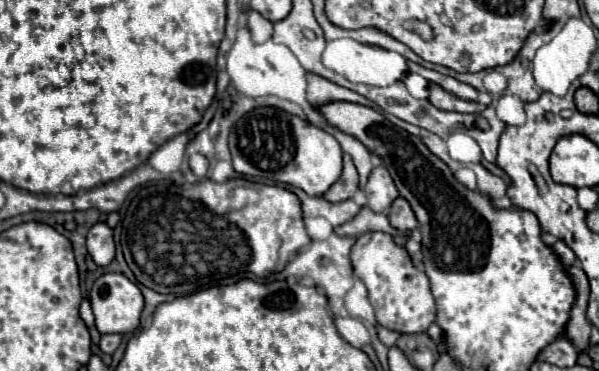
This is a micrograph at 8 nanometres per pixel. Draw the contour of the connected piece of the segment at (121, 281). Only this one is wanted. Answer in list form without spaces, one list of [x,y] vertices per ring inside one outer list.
[[[104,273],[90,289],[90,303],[100,333],[132,333],[140,325],[140,313],[144,309],[144,297],[140,289],[122,273]]]

